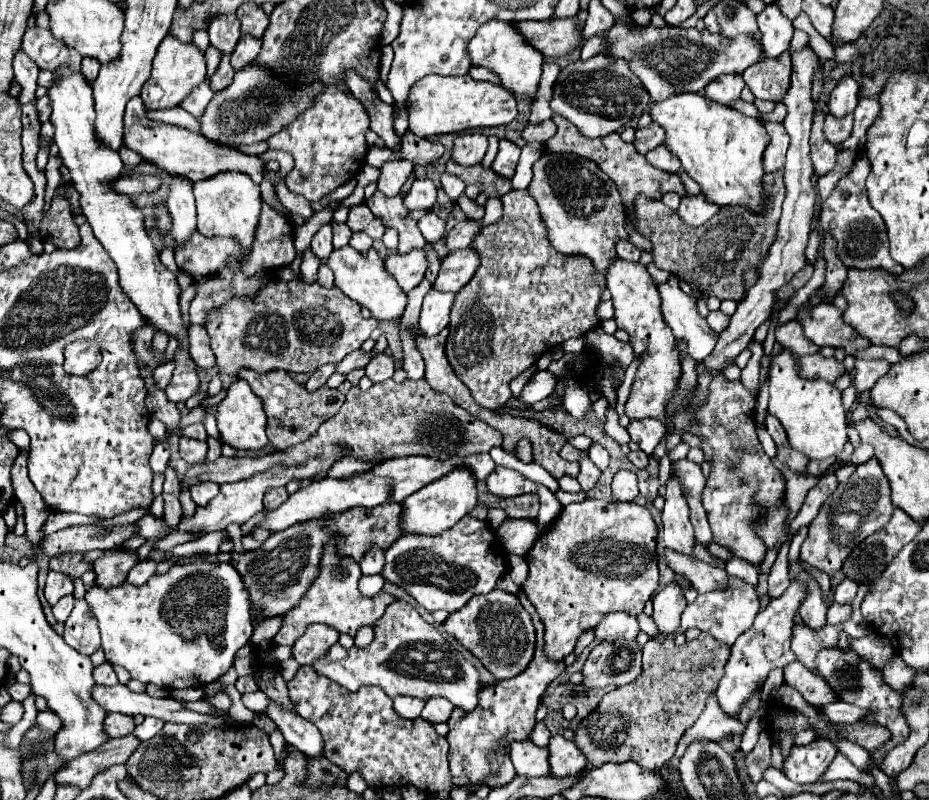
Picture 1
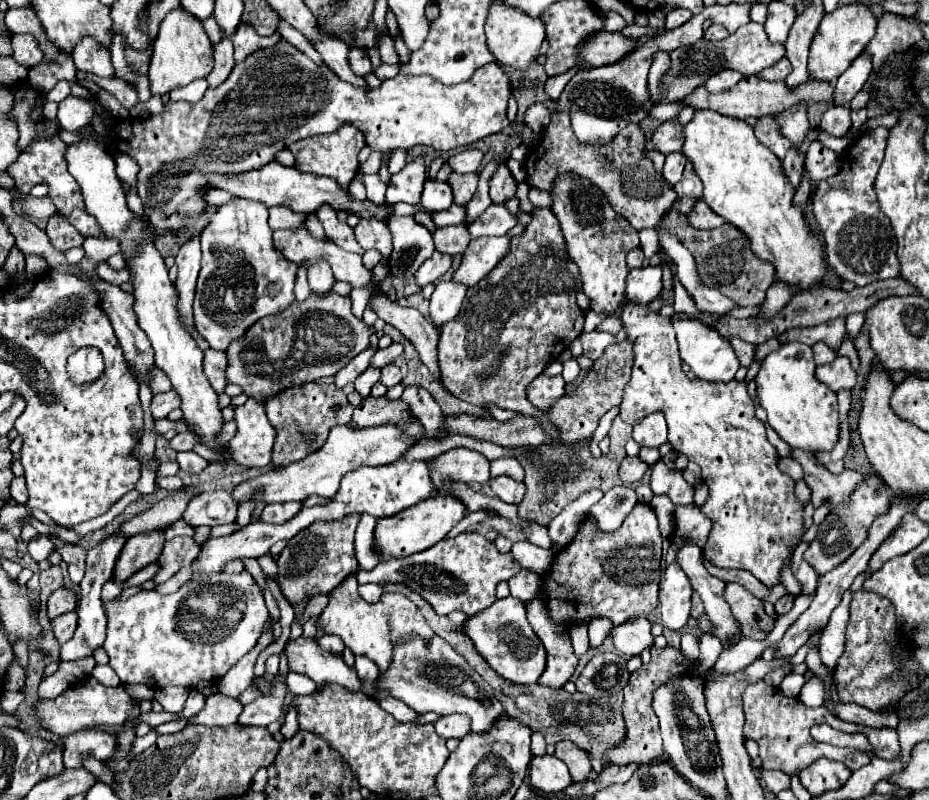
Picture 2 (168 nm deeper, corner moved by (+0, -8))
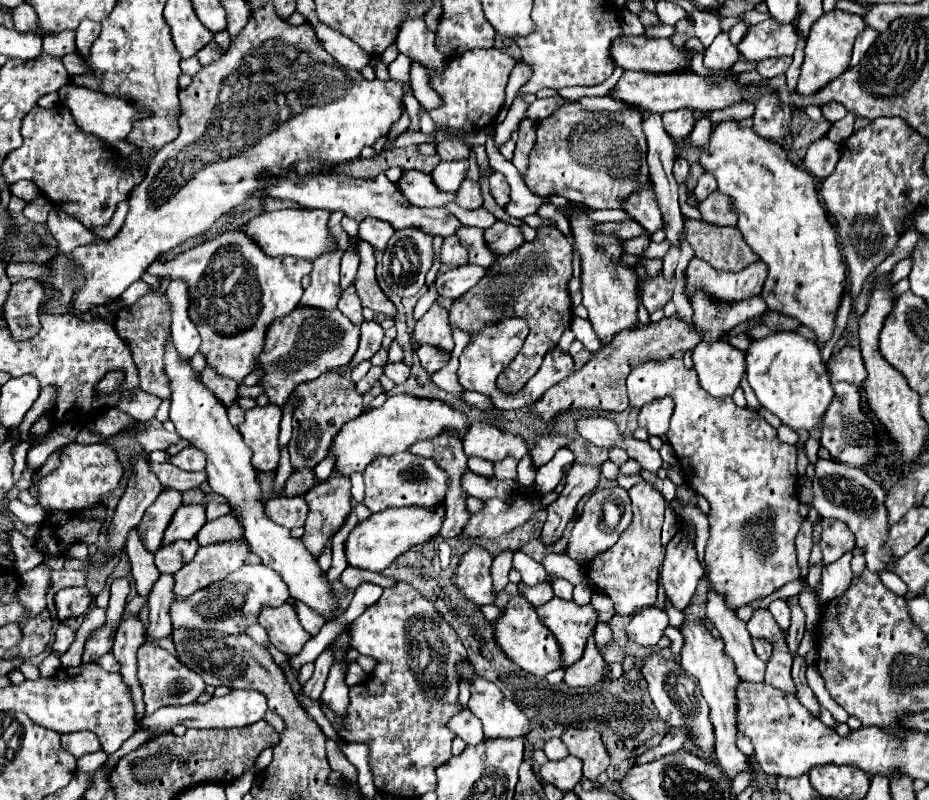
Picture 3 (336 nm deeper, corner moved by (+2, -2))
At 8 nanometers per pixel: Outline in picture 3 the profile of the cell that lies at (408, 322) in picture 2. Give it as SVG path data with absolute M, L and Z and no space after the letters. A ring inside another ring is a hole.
M358 240L356 244L356 252L360 256L360 266L358 266L358 276L356 276L356 292L362 300L362 306L366 308L372 308L374 312L384 312L384 314L390 314L394 316L396 314L396 308L394 304L386 298L386 294L380 290L378 282L376 282L376 276L374 276L374 250L368 242L364 240Z

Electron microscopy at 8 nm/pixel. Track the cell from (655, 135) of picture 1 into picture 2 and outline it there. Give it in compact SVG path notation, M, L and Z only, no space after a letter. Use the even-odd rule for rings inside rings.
M672 122L660 124L654 130L650 142L654 150L662 152L664 156L670 152L678 152L682 148L682 124L672 124Z

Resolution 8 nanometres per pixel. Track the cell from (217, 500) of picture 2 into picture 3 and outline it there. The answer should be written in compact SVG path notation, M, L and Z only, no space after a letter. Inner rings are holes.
M182 504L172 522L168 524L164 538L162 538L162 546L174 544L178 540L192 540L196 538L198 530L204 526L206 522L206 510L202 504Z

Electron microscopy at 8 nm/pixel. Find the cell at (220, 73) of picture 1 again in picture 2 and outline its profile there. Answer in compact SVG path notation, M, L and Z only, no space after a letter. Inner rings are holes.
M224 38L214 46L214 70L206 78L210 88L220 86L232 72L234 68L234 58L232 58L232 40Z

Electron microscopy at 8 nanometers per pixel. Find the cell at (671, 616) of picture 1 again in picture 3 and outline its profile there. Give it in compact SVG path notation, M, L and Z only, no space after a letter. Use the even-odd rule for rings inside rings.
M684 526L666 546L666 560L660 576L666 596L672 600L674 608L686 610L698 580L704 576L704 568Z

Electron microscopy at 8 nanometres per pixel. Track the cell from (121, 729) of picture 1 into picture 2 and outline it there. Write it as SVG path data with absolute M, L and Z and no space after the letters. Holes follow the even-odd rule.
M76 732L72 736L66 736L64 740L64 766L66 768L78 768L80 756L90 754L98 760L110 760L118 752L118 738L108 732Z

